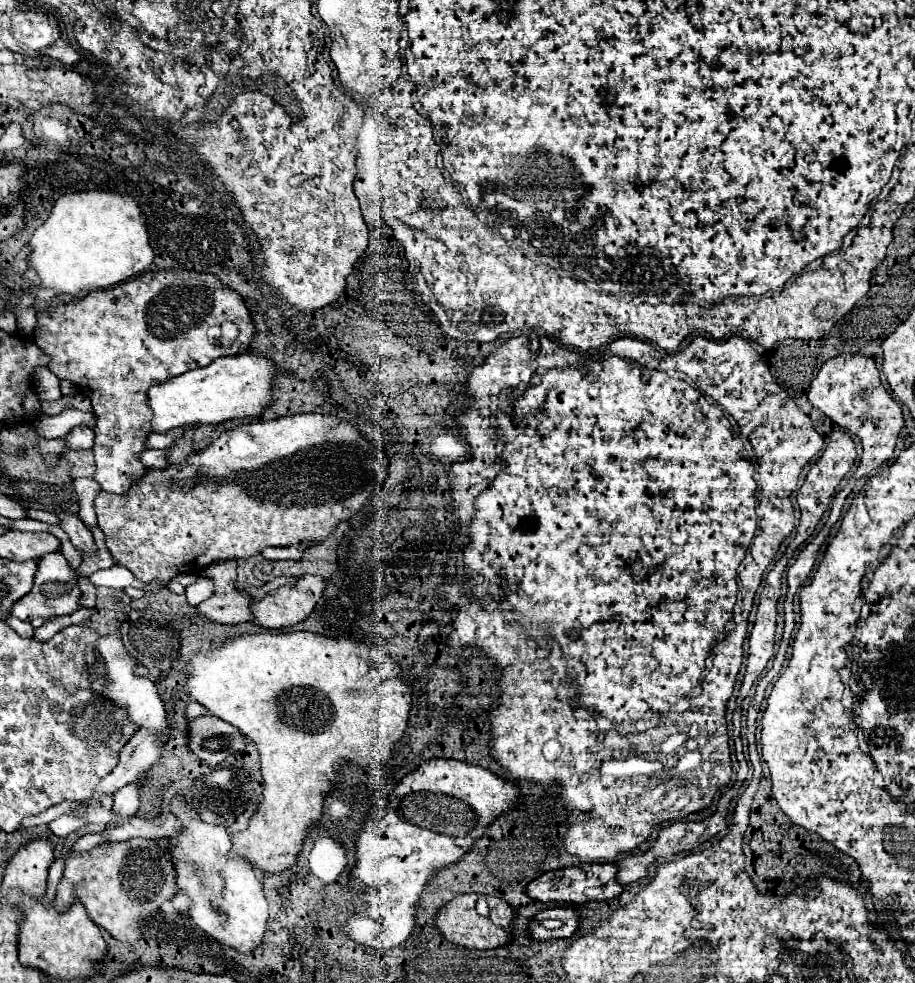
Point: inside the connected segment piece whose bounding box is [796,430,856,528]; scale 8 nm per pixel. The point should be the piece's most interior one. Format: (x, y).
(821, 483)

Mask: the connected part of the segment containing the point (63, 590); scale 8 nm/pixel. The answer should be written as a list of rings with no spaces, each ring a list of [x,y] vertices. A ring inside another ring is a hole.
[[[60,552],[46,554],[38,562],[38,572],[36,572],[36,578],[34,580],[36,582],[32,586],[32,594],[26,594],[24,598],[20,598],[20,602],[16,602],[16,606],[10,612],[12,616],[30,622],[34,618],[54,618],[54,616],[62,616],[62,614],[72,614],[72,612],[76,612],[80,608],[78,576],[68,566],[66,558]]]

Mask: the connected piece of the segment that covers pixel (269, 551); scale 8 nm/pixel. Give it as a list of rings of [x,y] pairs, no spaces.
[[[300,542],[300,544],[284,546],[284,548],[266,548],[262,554],[268,560],[298,560],[298,558],[302,558],[302,552],[314,544],[318,544],[318,542]]]

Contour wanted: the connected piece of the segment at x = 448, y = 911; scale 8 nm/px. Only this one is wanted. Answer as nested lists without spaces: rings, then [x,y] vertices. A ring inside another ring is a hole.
[[[462,894],[462,896],[456,896],[454,900],[450,900],[436,916],[436,926],[438,926],[440,934],[446,940],[450,940],[458,946],[464,946],[464,948],[490,950],[490,948],[508,944],[512,940],[512,920],[516,918],[516,910],[502,898],[486,896],[490,912],[488,912],[488,916],[480,916],[476,912],[476,900],[478,900],[476,894]]]

